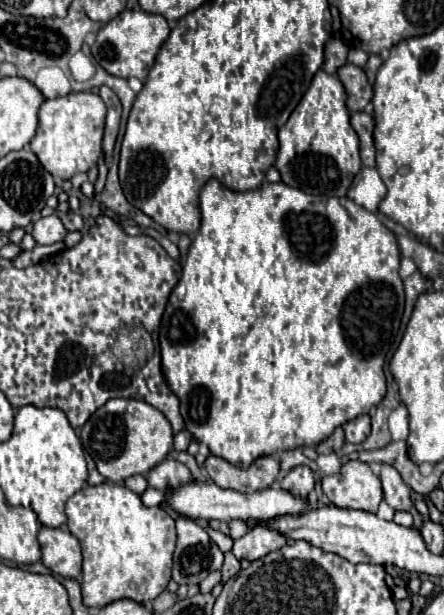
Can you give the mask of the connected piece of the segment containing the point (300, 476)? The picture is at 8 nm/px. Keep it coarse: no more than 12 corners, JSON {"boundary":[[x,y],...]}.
{"boundary":[[296,466],[282,478],[280,488],[306,498],[314,490],[314,472]]}

